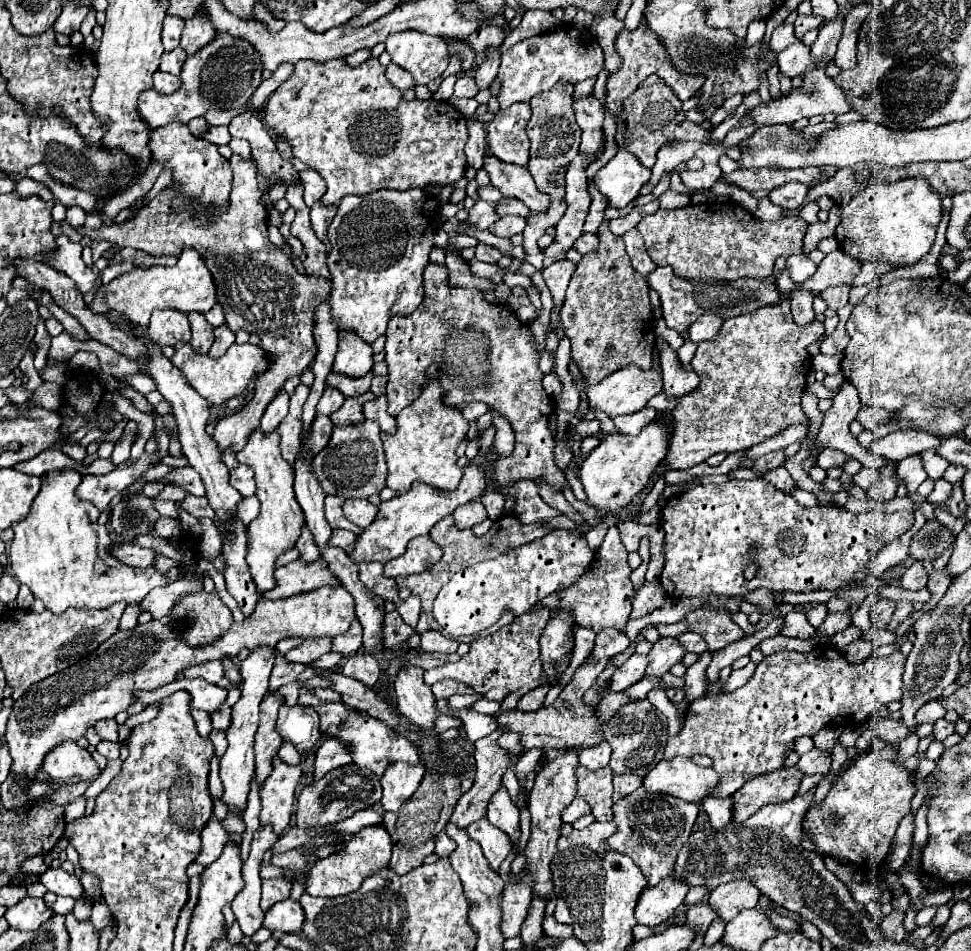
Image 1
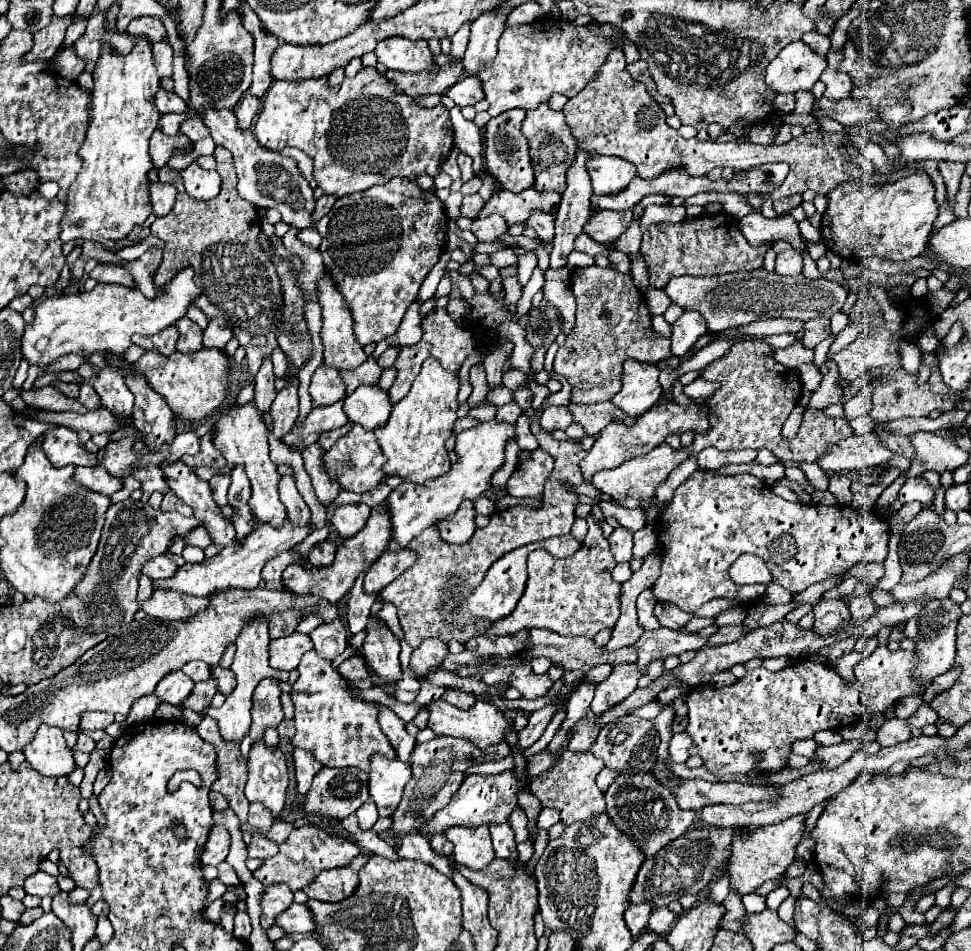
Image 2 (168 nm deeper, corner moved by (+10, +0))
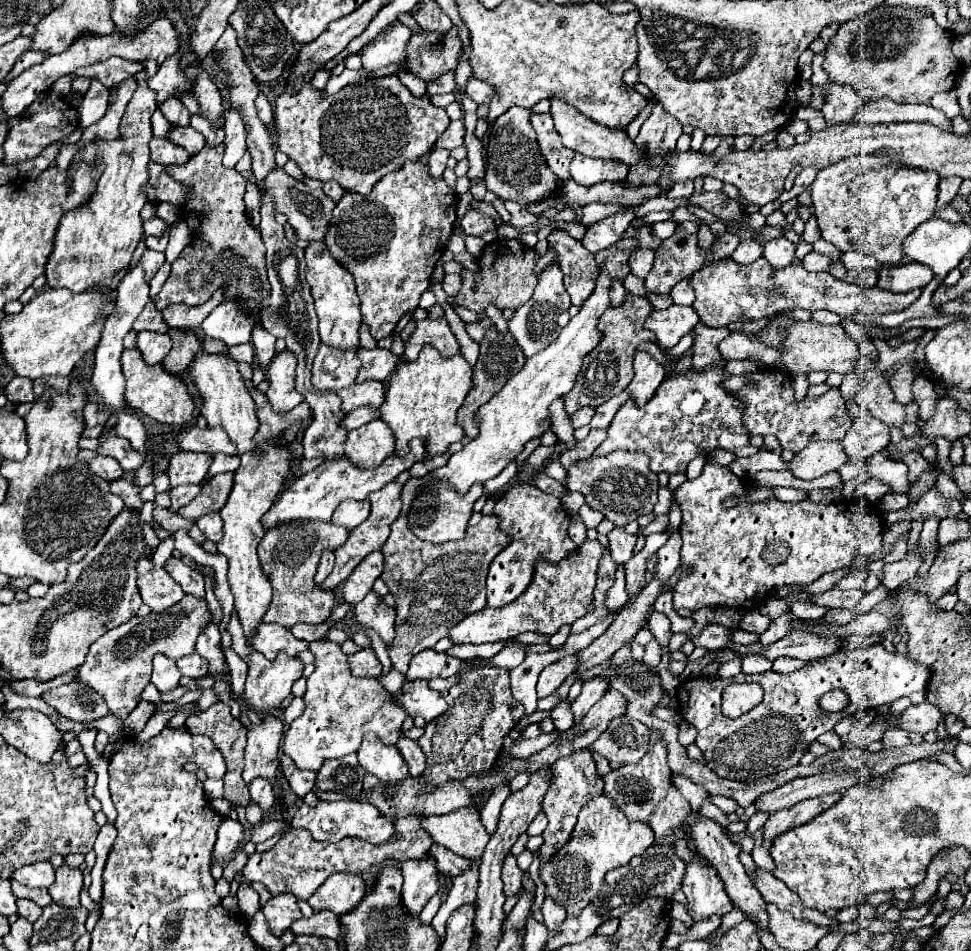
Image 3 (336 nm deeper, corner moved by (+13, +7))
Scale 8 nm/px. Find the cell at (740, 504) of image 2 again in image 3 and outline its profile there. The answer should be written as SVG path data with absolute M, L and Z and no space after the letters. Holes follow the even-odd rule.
M707 462L701 476L685 480L675 490L675 500L681 508L683 522L679 534L683 538L681 562L689 568L679 576L673 588L673 608L709 608L709 606L733 606L739 610L755 610L761 606L763 598L783 584L811 584L819 576L845 568L853 558L869 556L883 548L883 520L879 514L850 512L847 502L821 504L811 500L801 502L779 502L769 496L763 502L745 500L745 480L733 474L729 468ZM729 496L741 498L735 506L727 508L725 500Z

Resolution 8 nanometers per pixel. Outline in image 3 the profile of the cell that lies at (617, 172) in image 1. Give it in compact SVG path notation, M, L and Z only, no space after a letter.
M575 154L571 162L571 178L583 186L597 182L617 182L619 178L627 178L627 172L629 166L619 160L587 158L583 154Z

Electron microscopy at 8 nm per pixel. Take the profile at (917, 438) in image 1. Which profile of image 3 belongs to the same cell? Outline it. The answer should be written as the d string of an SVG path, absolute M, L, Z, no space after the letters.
M817 440L805 450L797 452L789 462L789 470L803 480L819 478L831 470L839 470L847 462L841 440Z

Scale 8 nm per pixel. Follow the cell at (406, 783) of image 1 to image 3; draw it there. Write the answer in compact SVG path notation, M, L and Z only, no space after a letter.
M367 734L363 738L363 744L357 756L365 772L379 778L383 786L383 794L387 798L395 796L401 782L409 776L409 768L405 760L401 758L399 750L395 746L385 746L383 742L379 742L375 734Z

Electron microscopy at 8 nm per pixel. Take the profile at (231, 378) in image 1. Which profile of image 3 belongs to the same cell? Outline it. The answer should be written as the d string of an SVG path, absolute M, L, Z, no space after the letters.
M133 348L133 350L125 350L121 356L121 366L123 366L123 374L127 378L127 388L125 388L125 398L127 404L145 416L151 416L153 420L159 420L163 424L185 424L193 420L195 414L195 400L193 396L189 396L187 392L187 384L183 382L183 378L169 374L163 364L147 364L143 360L143 354Z

